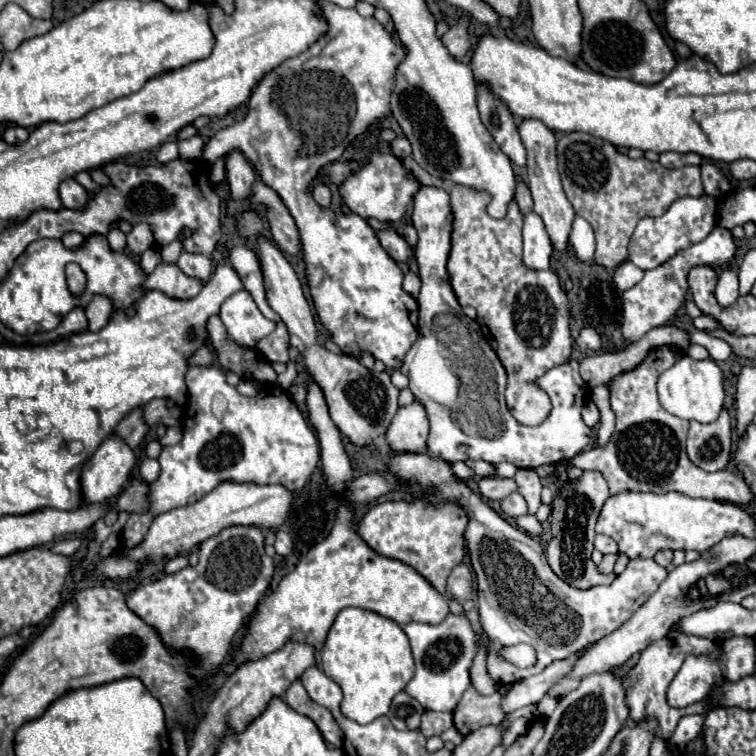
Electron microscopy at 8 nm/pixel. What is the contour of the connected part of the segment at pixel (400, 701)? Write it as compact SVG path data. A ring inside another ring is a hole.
M402 691L394 697L388 711L388 719L396 729L418 729L422 713L424 713L424 707Z

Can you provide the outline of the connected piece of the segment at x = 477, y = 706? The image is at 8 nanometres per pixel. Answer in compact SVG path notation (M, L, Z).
M472 685L466 689L454 711L454 725L462 735L470 735L472 731L486 725L498 725L502 719L504 711L500 693L484 697Z

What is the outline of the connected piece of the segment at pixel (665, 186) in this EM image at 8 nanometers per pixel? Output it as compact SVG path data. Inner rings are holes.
M568 133L558 141L558 169L564 193L576 215L584 217L596 233L596 263L614 269L628 259L628 241L642 217L660 217L678 197L704 195L700 167L666 169L646 157L630 159L614 149L612 143L588 133Z

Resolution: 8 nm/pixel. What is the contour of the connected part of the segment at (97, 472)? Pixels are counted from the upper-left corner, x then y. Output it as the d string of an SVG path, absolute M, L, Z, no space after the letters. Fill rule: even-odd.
M110 435L82 469L82 495L86 503L102 503L118 495L136 463L134 451L118 435Z

